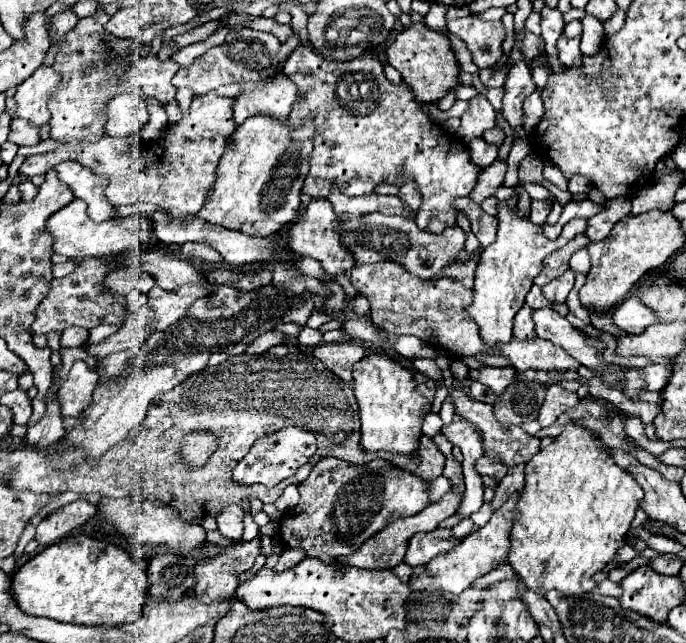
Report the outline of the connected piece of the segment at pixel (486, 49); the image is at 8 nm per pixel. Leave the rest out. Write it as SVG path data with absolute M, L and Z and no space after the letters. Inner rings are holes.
M475 16L447 22L447 30L467 44L473 62L483 69L493 67L503 56L502 45L506 38L503 29L501 22L485 22Z

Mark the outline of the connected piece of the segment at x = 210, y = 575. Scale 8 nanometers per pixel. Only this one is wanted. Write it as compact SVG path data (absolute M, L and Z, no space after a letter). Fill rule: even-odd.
M270 521L267 525L260 527L259 535L255 540L241 541L229 548L225 548L219 556L211 558L211 560L203 560L195 566L195 594L203 604L211 604L211 602L221 602L221 600L231 600L235 596L237 584L239 584L239 574L249 570L255 562L255 558L260 554L260 535L266 534L276 536L279 532L279 524L276 521Z

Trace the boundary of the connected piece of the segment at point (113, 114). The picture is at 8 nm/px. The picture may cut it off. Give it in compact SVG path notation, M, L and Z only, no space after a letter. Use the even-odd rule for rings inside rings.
M123 94L115 96L111 104L107 104L107 124L105 124L105 134L125 138L139 134L149 122L149 112L145 108L145 100Z

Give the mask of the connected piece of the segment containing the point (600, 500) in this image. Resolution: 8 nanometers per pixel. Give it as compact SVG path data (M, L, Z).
M567 422L563 434L555 438L551 446L541 448L525 464L525 488L517 502L507 562L521 576L527 588L539 596L545 596L553 588L561 598L591 592L597 586L591 578L601 572L627 542L627 532L643 498L643 490L629 472L613 464L611 456L601 450L601 446L603 444L593 436L593 432L587 432L575 422Z

